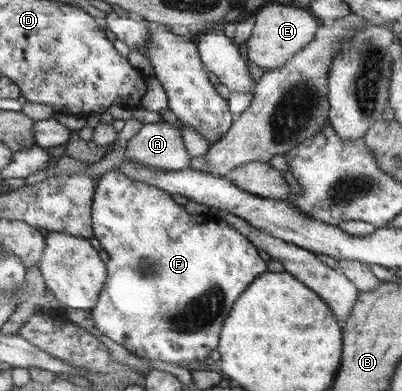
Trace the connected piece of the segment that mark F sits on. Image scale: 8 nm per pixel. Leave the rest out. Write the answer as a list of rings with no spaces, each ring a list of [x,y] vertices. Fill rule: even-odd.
[[[119,169],[106,172],[97,179],[93,199],[93,228],[95,238],[110,258],[107,262],[110,277],[104,290],[100,293],[98,304],[92,311],[95,327],[100,330],[102,335],[145,359],[175,363],[183,368],[206,363],[210,353],[219,348],[223,326],[226,319],[228,319],[228,315],[230,315],[230,311],[232,311],[232,307],[234,307],[234,303],[236,303],[236,299],[250,288],[254,280],[268,272],[268,263],[260,257],[259,247],[254,245],[249,237],[234,229],[232,225],[226,223],[218,215],[212,213],[208,215],[192,214],[190,211],[186,211],[183,205],[178,205],[172,194],[166,190],[148,185],[142,181],[134,181]]]

